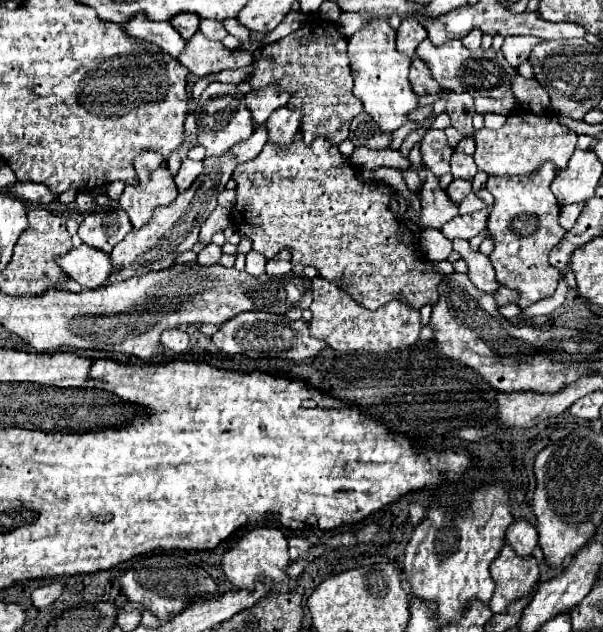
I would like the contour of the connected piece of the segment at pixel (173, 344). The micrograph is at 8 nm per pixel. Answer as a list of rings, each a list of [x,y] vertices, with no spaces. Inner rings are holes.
[[[173,328],[173,330],[165,330],[161,334],[161,344],[167,346],[169,350],[181,354],[187,350],[187,344],[189,344],[189,334],[179,330],[179,328]]]

